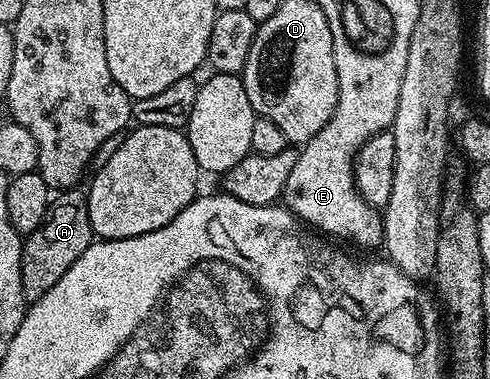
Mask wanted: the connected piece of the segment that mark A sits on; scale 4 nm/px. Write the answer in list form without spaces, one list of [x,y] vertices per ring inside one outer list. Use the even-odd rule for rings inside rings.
[[[78,187],[60,191],[45,210],[41,226],[37,226],[37,230],[30,232],[23,240],[21,290],[24,301],[34,302],[53,290],[53,286],[57,286],[57,282],[65,278],[65,270],[69,270],[69,266],[73,266],[73,262],[77,262],[77,258],[81,258],[81,254],[85,254],[92,243],[86,191]]]

